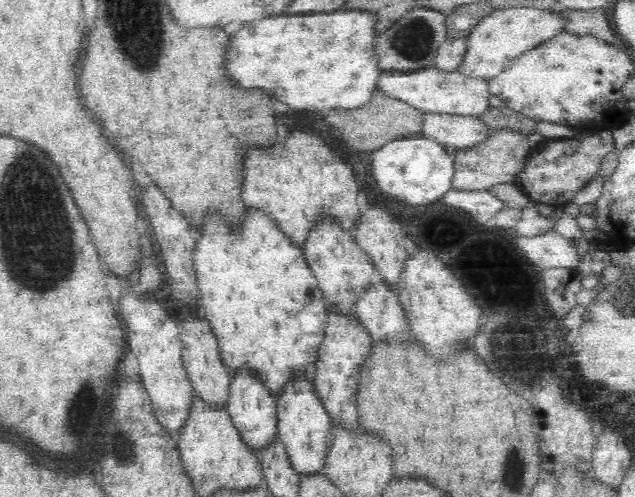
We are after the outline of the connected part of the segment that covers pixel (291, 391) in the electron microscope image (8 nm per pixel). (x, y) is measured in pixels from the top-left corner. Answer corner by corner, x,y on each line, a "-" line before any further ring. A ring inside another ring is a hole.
302,369
292,372
292,377
284,383
276,398
277,407
277,435
282,440
290,458
290,464
299,473
320,473
324,471
327,457
327,435
331,418
323,401
315,390
312,375

